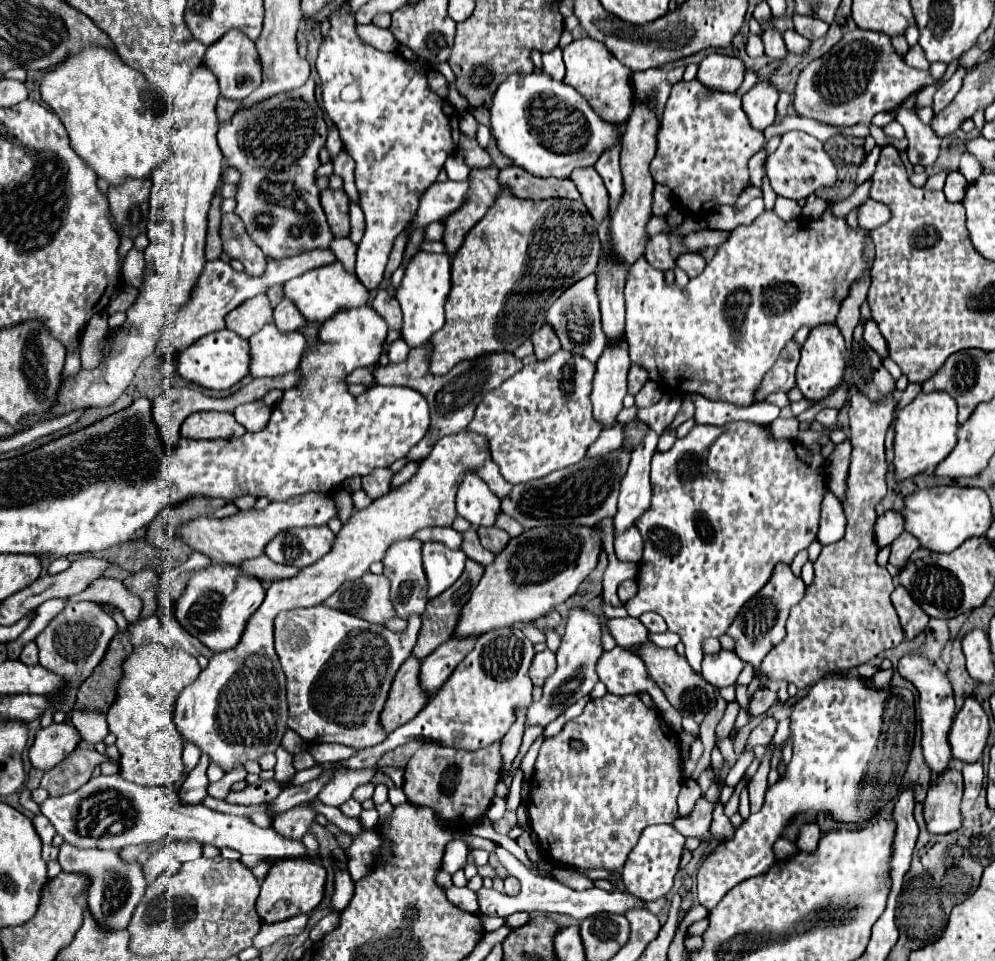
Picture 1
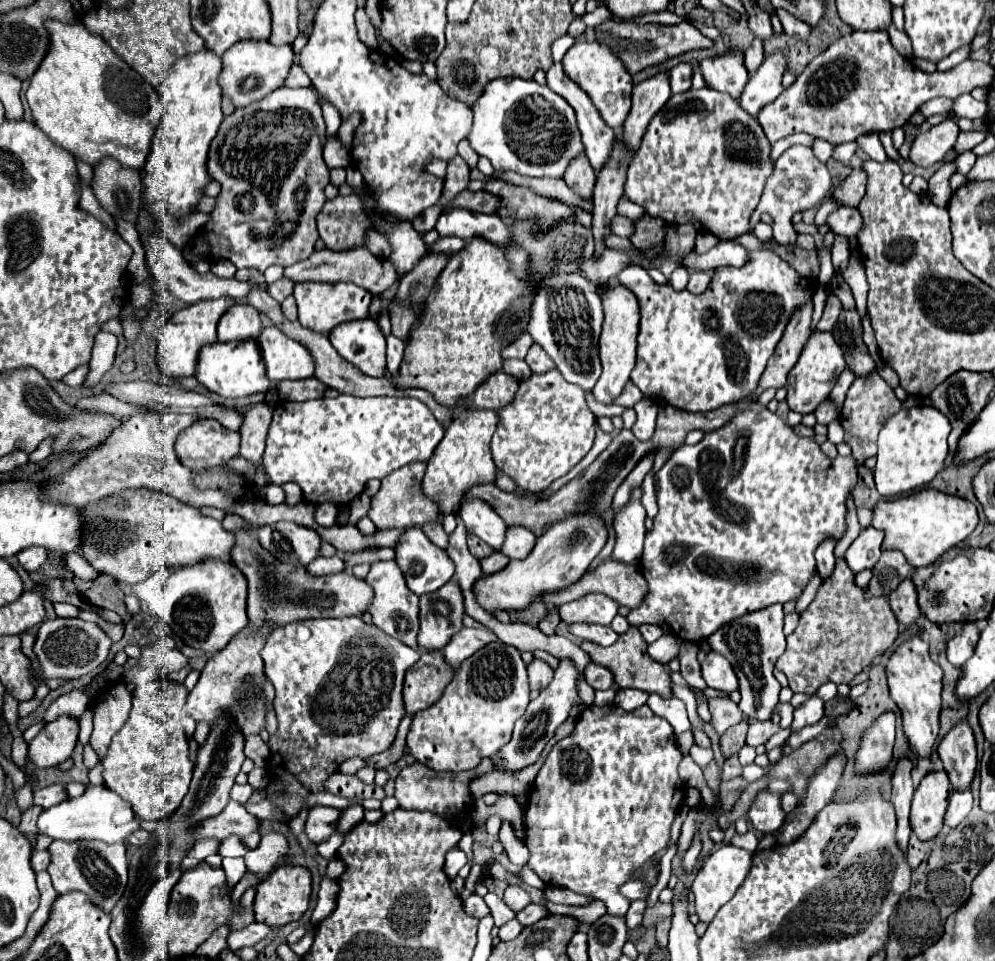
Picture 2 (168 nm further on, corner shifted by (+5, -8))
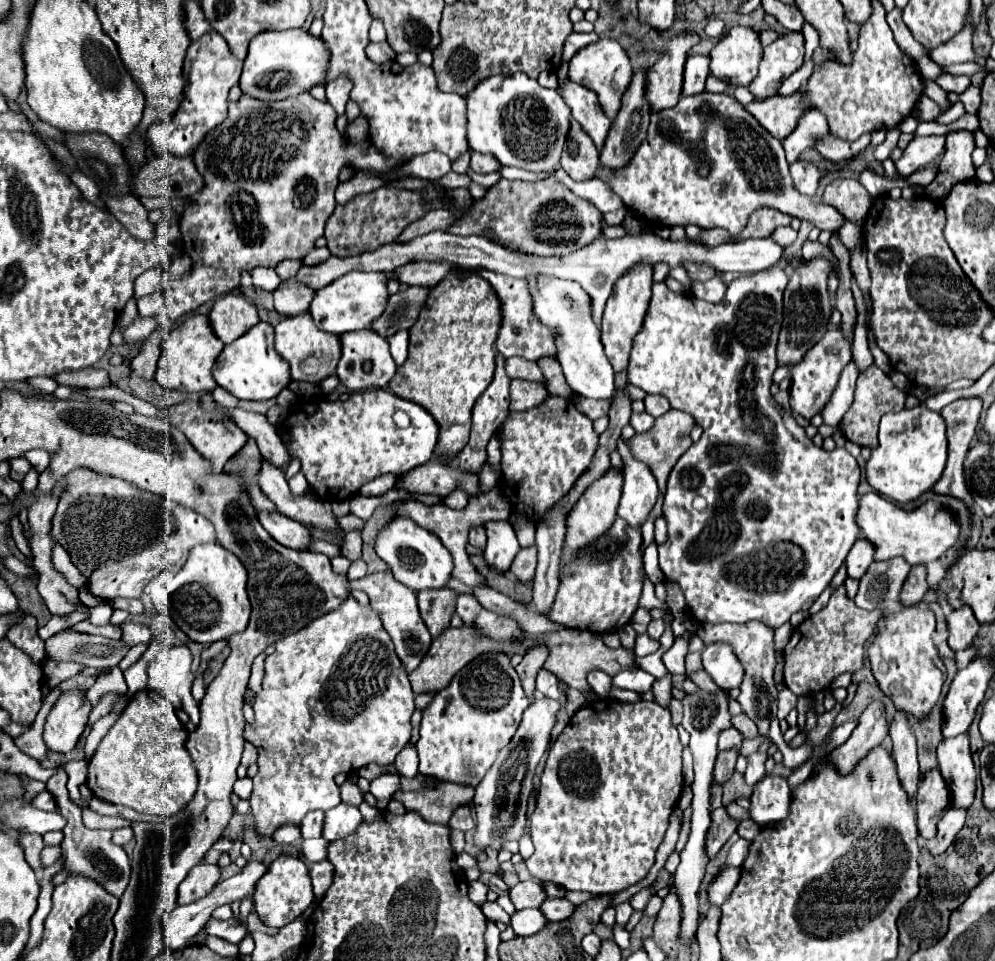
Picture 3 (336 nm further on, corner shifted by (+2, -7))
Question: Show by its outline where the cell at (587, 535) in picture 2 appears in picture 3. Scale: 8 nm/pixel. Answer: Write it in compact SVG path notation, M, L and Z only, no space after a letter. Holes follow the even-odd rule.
M611 466L601 478L597 478L593 484L589 484L589 488L581 494L581 500L575 504L575 508L571 508L571 512L567 516L567 536L565 536L565 548L563 548L565 564L571 562L581 548L595 542L601 534L605 534L611 528L611 524L617 518L621 490L623 490L623 472L619 472Z

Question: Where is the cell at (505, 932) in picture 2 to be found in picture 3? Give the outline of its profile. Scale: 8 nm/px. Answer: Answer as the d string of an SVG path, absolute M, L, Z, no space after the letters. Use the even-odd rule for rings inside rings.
M527 908L519 910L511 916L511 928L515 930L517 936L533 936L535 932L541 932L549 920L543 916L539 908Z

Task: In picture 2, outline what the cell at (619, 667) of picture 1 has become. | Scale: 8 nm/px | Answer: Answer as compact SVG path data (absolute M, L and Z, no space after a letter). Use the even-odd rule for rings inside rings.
M590 663L586 669L584 669L584 681L592 687L592 689L610 689L614 683L614 677L612 677L612 671L604 665L596 665L596 663Z

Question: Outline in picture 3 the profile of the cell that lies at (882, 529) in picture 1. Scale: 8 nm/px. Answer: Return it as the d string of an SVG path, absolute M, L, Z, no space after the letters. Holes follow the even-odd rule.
M857 540L845 560L847 576L859 580L865 574L865 570L869 568L869 564L873 562L873 552L875 552L875 548L869 540Z

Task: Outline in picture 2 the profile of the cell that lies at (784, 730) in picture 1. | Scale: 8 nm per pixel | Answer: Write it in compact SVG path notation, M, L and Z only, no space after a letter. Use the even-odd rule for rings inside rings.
M778 703L778 711L780 711L780 717L782 717L780 727L788 729L790 723L792 723L792 711L794 711L794 707L790 703Z

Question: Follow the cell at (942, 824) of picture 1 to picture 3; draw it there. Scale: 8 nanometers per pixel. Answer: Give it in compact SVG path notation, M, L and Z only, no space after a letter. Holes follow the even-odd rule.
M929 770L923 774L919 782L919 790L915 794L917 808L917 828L919 834L929 840L937 832L937 822L947 812L951 798L947 792L947 784L939 770Z

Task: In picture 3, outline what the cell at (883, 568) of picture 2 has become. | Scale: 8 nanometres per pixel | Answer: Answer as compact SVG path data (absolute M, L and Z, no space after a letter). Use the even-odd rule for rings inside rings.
M903 558L873 562L859 580L855 604L863 610L881 610L883 616L901 608L899 592L911 566Z

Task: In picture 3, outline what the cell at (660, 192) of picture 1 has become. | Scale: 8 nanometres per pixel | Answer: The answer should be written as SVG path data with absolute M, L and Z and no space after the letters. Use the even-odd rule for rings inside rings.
M561 168L555 172L555 178L561 180L563 184L567 184L577 196L587 198L589 202L593 202L603 214L623 208L623 200L621 200L605 182L601 182L601 180L597 180L597 178L591 178L591 180L587 180L587 182L575 182L575 180L571 180Z

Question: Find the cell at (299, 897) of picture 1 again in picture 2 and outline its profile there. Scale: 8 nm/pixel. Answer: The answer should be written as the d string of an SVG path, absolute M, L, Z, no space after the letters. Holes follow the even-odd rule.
M282 865L256 887L256 899L254 899L256 921L266 923L270 927L282 927L292 921L298 921L310 905L310 895L312 895L310 869L302 865Z

